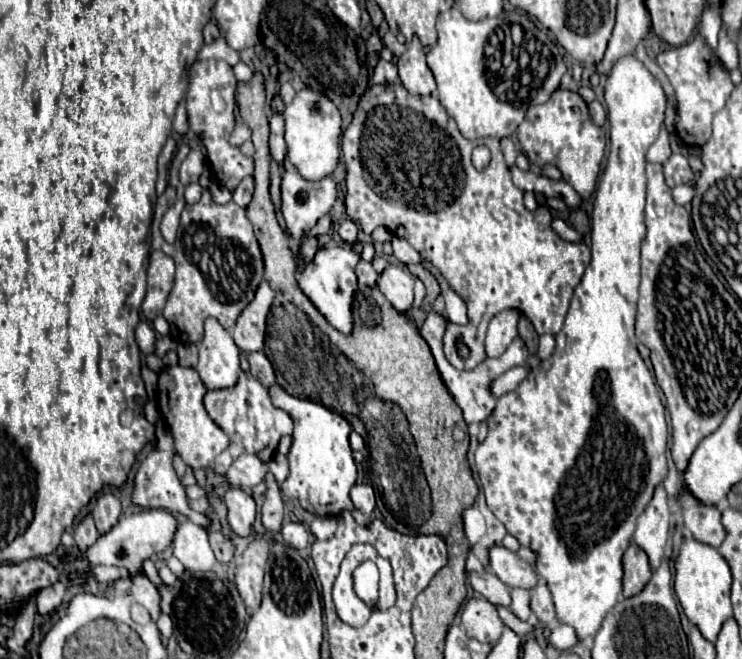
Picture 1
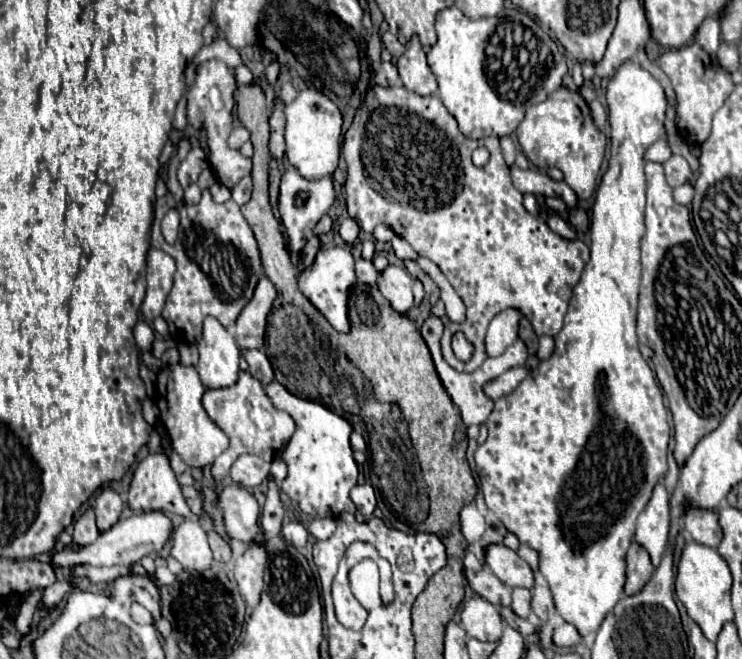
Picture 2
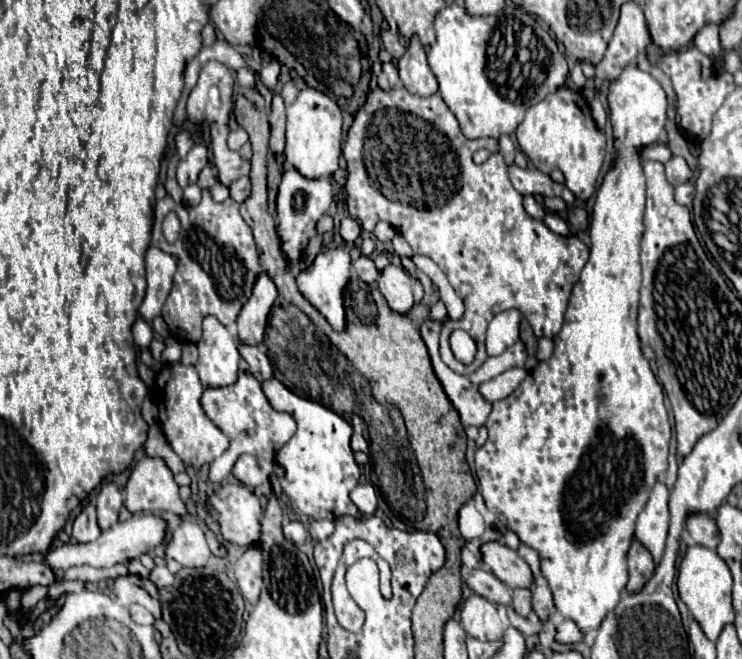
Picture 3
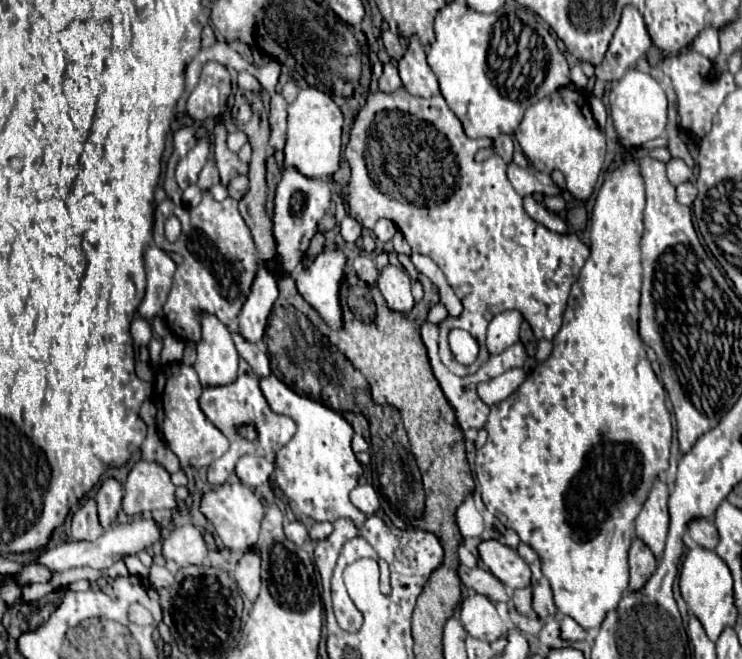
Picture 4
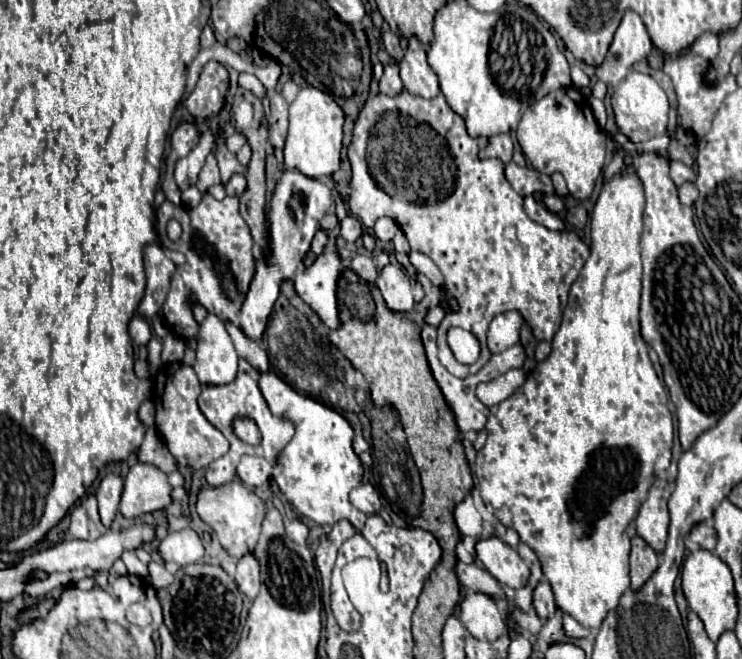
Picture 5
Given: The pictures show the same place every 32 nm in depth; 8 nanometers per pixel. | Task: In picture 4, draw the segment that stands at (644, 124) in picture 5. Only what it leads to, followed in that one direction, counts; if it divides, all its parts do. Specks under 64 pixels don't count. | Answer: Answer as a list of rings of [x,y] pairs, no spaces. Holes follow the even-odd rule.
[[[634,68],[626,70],[626,74],[616,84],[612,84],[612,92],[610,92],[610,112],[612,112],[612,122],[614,122],[620,146],[624,146],[624,150],[630,154],[634,146],[640,146],[658,136],[664,136],[666,108],[668,108],[666,94],[650,74]]]

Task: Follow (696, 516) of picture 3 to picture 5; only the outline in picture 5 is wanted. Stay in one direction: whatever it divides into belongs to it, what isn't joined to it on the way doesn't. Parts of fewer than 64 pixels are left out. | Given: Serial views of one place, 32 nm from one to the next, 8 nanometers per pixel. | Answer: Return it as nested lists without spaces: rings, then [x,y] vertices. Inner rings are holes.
[[[710,522],[694,524],[692,530],[690,530],[690,540],[694,544],[698,544],[700,548],[706,548],[706,550],[712,552],[716,548],[716,530]]]

